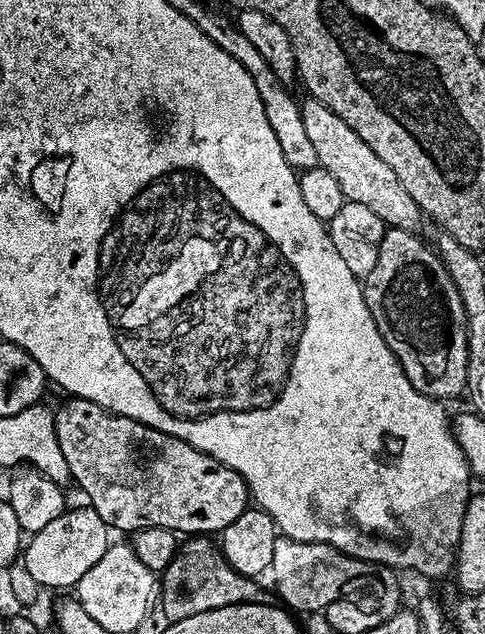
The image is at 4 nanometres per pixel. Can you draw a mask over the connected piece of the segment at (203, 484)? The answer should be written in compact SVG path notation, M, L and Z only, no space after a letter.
M80 396L64 401L60 408L54 409L57 446L61 446L61 454L65 454L71 480L79 483L80 490L87 495L86 503L95 508L116 533L134 534L143 528L168 528L176 534L219 534L233 518L241 518L249 506L247 484L241 474L229 470L229 466L217 462L217 458L189 446L189 442L153 430L133 418L119 416Z

